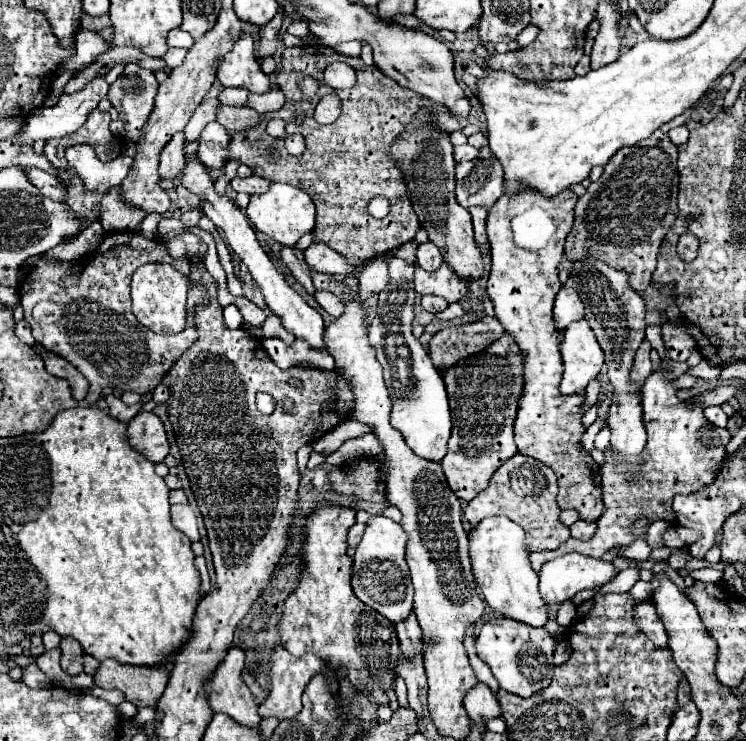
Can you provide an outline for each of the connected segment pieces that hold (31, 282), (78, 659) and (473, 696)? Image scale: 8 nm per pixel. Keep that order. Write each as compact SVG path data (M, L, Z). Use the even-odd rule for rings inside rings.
M110 232L84 262L60 262L42 254L38 264L20 282L20 306L24 308L24 320L30 324L32 336L38 344L56 352L84 374L90 382L86 394L88 404L96 404L106 390L138 394L152 392L182 352L196 340L194 308L208 302L206 290L200 286L192 286L188 292L190 332L164 336L144 328L134 318L130 308L130 278L136 268L148 262L170 264L188 276L194 256L174 258L168 254L162 240L144 238L138 232ZM76 270L80 274L74 274Z
M66 636L60 640L60 650L62 650L62 670L68 674L78 674L82 672L82 648L78 640Z
M478 682L474 688L466 692L462 704L474 722L486 722L494 716L500 716L500 706L498 706L496 696L482 682Z

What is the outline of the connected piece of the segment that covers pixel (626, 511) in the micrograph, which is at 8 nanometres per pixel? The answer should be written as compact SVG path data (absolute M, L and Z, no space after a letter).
M664 360L660 366L646 378L642 386L642 410L644 410L644 426L648 432L648 442L644 448L644 468L640 484L628 486L628 474L620 472L620 468L612 468L612 450L606 450L606 466L602 468L602 490L604 490L604 514L598 520L596 534L588 540L568 538L560 548L548 552L532 552L532 568L540 572L542 564L554 560L556 556L578 552L586 556L600 558L604 556L614 544L630 544L638 536L628 532L628 524L644 512L644 516L654 520L668 520L672 522L672 496L674 494L688 494L696 492L702 486L710 484L716 476L716 468L726 454L726 444L730 442L730 432L726 428L718 428L710 424L700 406L690 408L684 400L678 398L678 388L674 386L676 378L670 378L670 368Z

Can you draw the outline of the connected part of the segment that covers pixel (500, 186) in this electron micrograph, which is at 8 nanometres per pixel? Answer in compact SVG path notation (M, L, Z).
M488 146L480 148L478 158L456 166L456 200L466 210L470 206L492 208L504 194L504 170Z

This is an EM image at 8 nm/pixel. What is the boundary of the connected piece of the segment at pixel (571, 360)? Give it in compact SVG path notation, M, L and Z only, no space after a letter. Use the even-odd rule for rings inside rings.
M586 320L568 326L560 342L560 354L564 360L564 378L560 382L562 396L584 392L604 364L604 354Z

